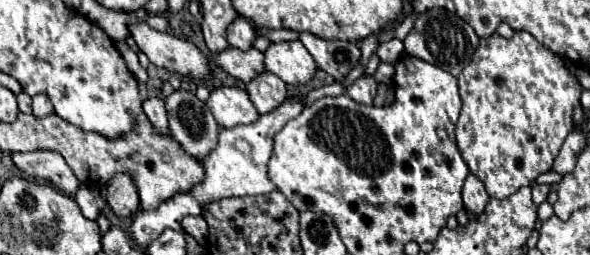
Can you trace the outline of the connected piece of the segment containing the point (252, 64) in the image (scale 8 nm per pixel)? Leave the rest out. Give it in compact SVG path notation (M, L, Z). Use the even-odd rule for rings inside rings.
M228 47L226 51L222 53L216 53L214 55L214 61L224 67L232 77L248 83L252 81L254 77L260 75L260 63L262 63L262 71L264 69L264 53L260 53L258 49L248 49L246 53L240 51L240 49L234 49L234 47Z

